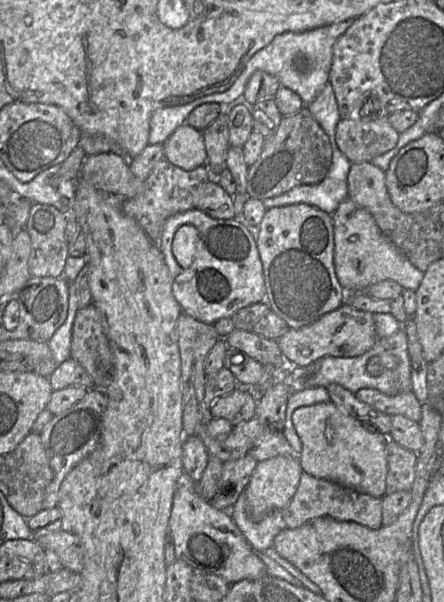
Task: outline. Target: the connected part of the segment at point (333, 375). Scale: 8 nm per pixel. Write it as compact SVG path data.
M369 352L355 357L325 357L320 361L318 372L309 377L303 385L289 386L290 392L317 386L326 388L332 383L354 394L362 388L374 388L389 396L402 392L391 384L390 380L381 379L383 372L372 375L367 371L367 363L371 359L374 359L374 356Z

